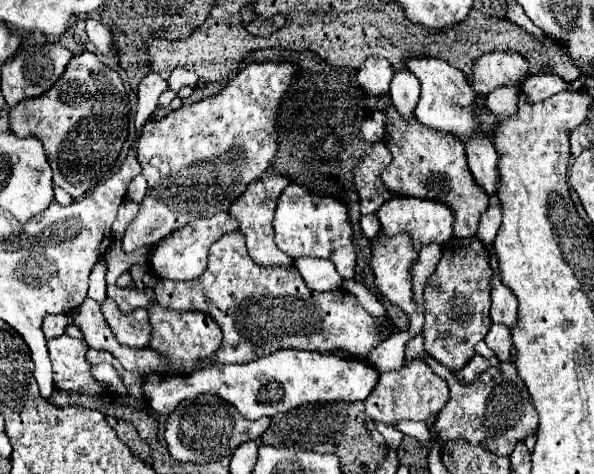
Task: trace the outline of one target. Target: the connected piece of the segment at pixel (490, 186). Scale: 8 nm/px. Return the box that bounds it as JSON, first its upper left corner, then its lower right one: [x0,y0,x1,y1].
[466,139,498,195]

